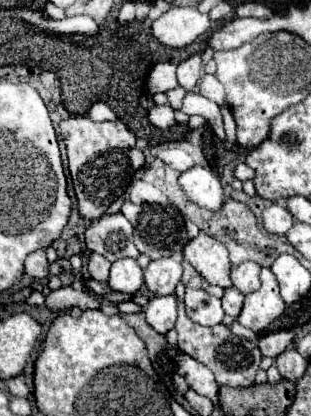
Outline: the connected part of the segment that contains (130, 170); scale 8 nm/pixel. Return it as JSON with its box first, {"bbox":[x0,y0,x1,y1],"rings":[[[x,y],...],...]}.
{"bbox":[60,116,144,220],"rings":[[[72,116],[60,122],[60,132],[68,150],[78,210],[82,218],[96,220],[108,210],[108,206],[116,198],[120,198],[126,192],[134,174],[144,166],[144,154],[136,148],[136,136],[120,120],[94,122],[86,116]]]}

